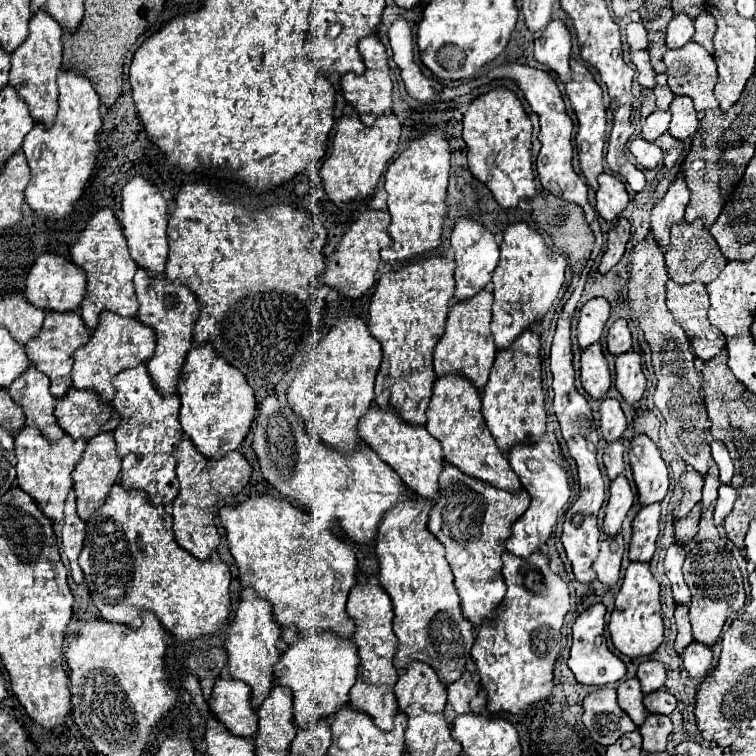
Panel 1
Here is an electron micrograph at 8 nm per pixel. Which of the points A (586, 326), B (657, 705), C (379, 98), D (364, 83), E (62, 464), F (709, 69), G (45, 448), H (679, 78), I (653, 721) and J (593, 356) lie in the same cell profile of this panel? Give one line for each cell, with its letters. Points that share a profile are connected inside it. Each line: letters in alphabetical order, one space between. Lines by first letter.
A
B
C D
E G
F H
I
J

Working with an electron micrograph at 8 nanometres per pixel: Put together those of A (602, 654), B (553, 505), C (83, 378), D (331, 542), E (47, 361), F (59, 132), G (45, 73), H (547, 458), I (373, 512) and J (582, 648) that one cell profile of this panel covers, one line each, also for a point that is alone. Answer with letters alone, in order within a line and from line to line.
A J
B H
C
D
E
F
G
I

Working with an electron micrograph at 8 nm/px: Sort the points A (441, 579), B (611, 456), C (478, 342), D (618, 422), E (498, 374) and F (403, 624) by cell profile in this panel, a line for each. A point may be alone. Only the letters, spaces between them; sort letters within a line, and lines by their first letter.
A F
B
C
D
E

